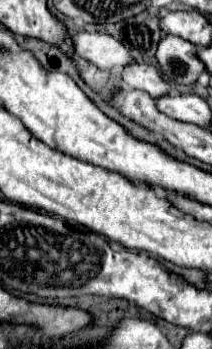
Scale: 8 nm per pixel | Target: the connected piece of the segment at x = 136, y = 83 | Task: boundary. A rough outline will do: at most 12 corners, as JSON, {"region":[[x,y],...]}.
{"region":[[133,63],[121,73],[125,87],[153,99],[173,91],[153,65]]}

